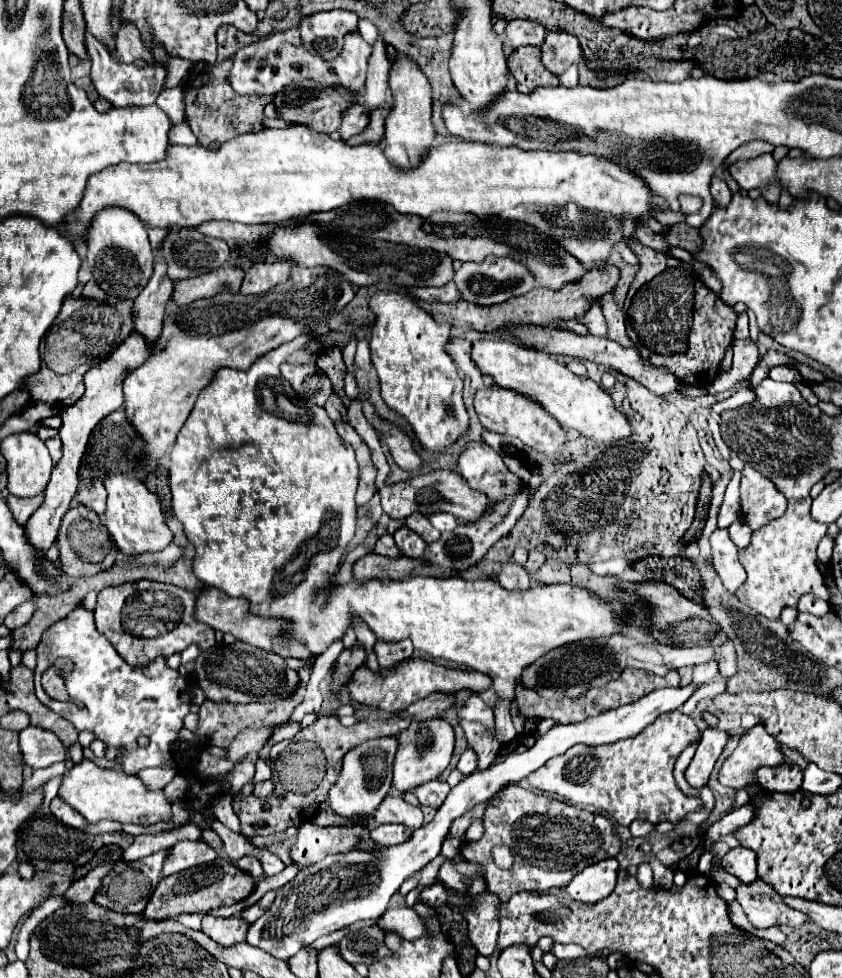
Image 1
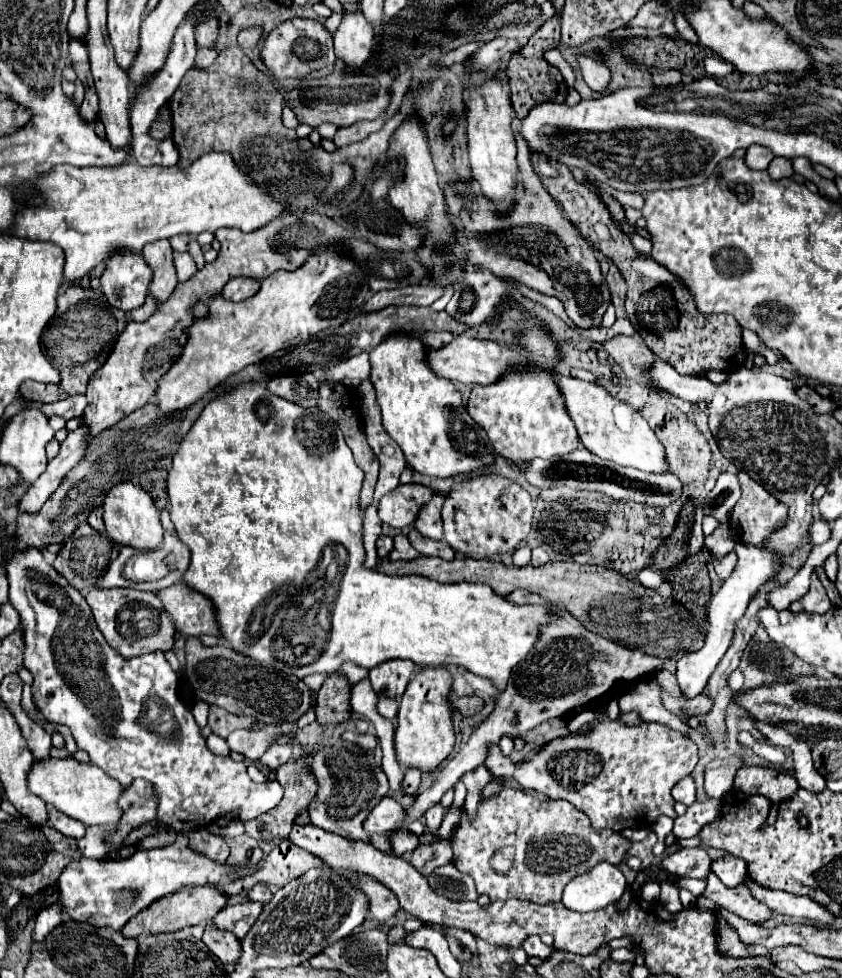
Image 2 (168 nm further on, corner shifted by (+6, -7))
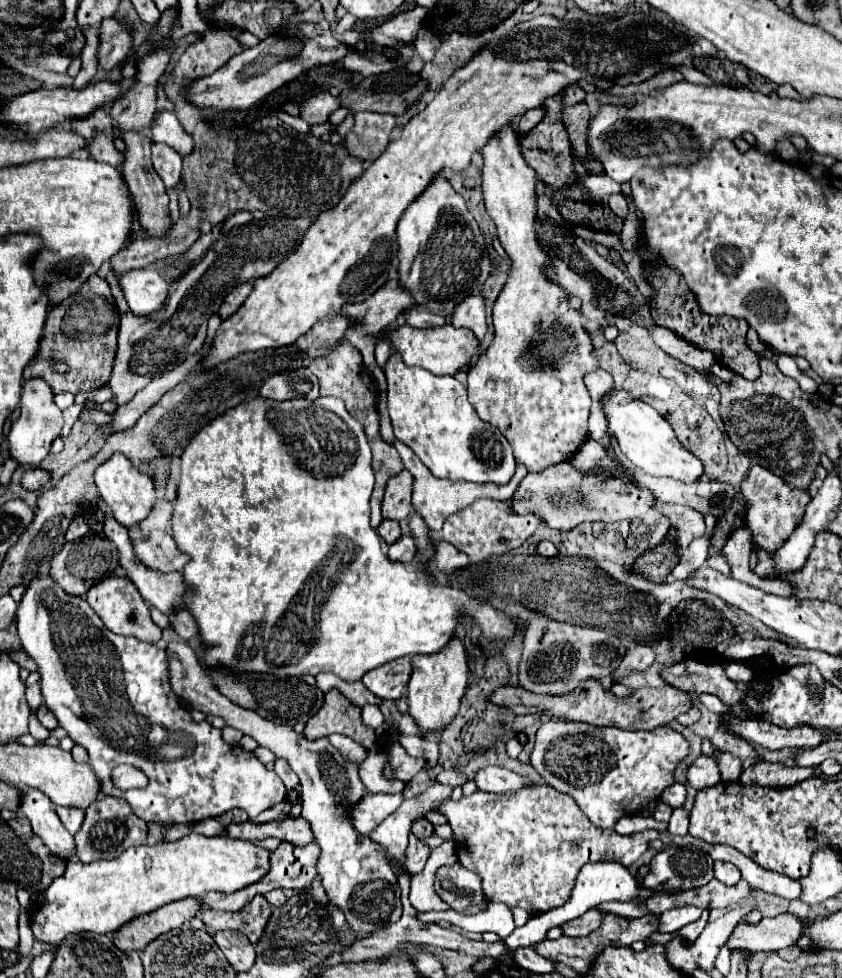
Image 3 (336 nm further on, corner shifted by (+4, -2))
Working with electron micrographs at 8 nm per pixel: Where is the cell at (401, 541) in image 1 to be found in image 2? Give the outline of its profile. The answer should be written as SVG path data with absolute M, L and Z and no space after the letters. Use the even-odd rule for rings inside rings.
M396 535L394 537L394 549L390 551L388 559L390 561L398 561L398 559L416 559L416 557L420 557L420 553L410 545L408 537Z

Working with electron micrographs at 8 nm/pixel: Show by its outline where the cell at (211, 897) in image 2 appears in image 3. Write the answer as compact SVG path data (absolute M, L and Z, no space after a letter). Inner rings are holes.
M184 898L180 902L160 906L152 910L152 914L142 914L116 930L114 944L120 950L142 950L148 942L152 942L152 938L190 922L200 912L200 906L200 900L196 898Z

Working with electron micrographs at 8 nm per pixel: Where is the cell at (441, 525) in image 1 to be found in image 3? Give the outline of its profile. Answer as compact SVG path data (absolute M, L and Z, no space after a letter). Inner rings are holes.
M396 440L396 446L394 446L404 462L404 468L414 476L414 490L412 490L412 508L416 514L422 516L422 520L426 522L430 534L436 534L442 530L442 524L444 520L454 514L456 510L462 510L466 508L468 504L472 504L476 498L496 498L496 500L506 500L510 498L516 488L520 486L520 480L528 474L524 470L524 465L517 464L516 472L514 472L514 478L510 478L508 484L472 484L472 482L452 482L452 480L446 480L446 478L436 478L418 458L416 454L412 454L404 444L400 444Z

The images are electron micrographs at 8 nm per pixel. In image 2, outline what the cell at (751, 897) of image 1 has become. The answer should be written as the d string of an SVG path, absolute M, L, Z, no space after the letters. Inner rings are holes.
M710 873L706 883L708 885L702 895L712 899L716 905L724 907L726 911L730 911L746 921L752 921L752 923L762 923L772 917L772 911L764 903L758 903L758 899L754 899L750 895L750 891L744 883L740 883L734 889L728 889L726 885L722 885L720 879L716 879L714 873Z

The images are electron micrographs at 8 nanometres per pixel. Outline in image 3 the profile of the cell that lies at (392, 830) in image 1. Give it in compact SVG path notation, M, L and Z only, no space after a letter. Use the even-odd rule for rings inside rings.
M420 818L420 820L416 820L414 824L412 824L412 834L416 836L416 838L428 838L430 834L432 834L434 830L432 830L432 824L426 820L426 818Z

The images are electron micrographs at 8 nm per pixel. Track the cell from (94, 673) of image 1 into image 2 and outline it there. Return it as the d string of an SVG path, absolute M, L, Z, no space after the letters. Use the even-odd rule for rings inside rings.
M8 535L2 541L2 549L6 553L4 567L10 583L10 603L22 619L24 667L34 675L34 703L50 723L62 723L72 731L78 749L90 755L90 763L114 777L122 789L130 787L136 777L148 781L158 795L158 821L178 833L206 827L234 809L240 811L240 821L250 821L282 801L282 785L278 781L258 785L248 777L244 763L232 757L214 755L206 747L200 725L194 721L190 709L178 699L178 673L170 667L162 651L122 659L98 631L84 595L66 583L66 579L44 561L38 549L14 551L14 539Z

